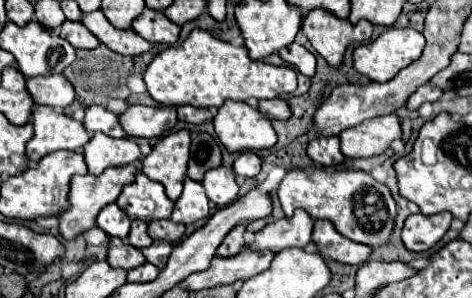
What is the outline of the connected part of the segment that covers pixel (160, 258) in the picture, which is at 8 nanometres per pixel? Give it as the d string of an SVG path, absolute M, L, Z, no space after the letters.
M154 241L150 247L142 249L142 253L144 253L148 263L156 265L158 269L162 269L166 265L166 259L172 253L172 243L168 243L168 241Z

